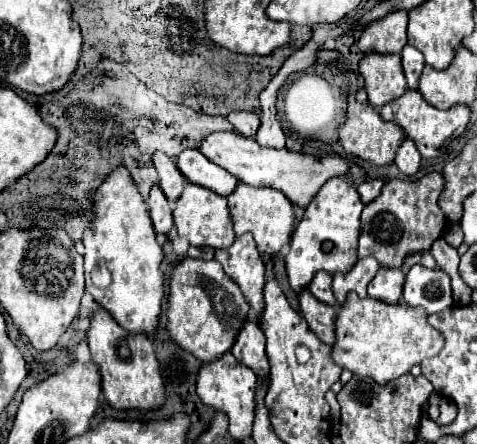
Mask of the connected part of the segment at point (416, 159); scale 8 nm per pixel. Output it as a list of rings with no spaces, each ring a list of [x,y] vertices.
[[[405,139],[399,147],[399,153],[395,157],[395,165],[403,175],[415,175],[421,167],[421,153],[417,151],[415,143],[411,139]]]

